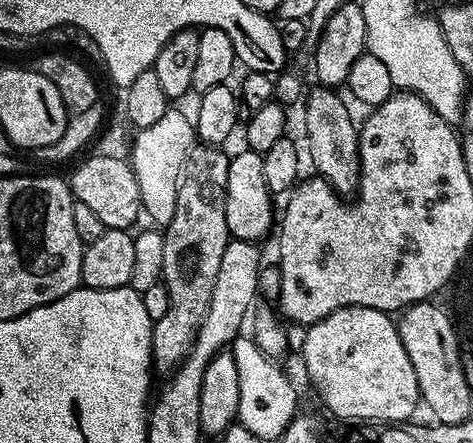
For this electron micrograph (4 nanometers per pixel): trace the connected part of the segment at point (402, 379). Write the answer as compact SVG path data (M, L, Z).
M342 307L303 330L304 369L313 387L320 392L325 407L334 416L345 417L348 423L404 423L411 418L408 416L415 411L416 405L421 404L414 363L410 363L410 355L406 355L406 347L402 347L397 322L388 317L391 316L382 309Z

